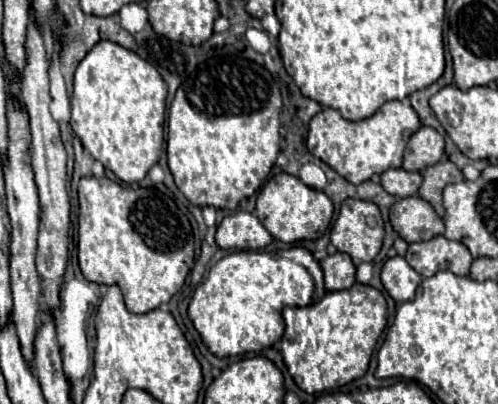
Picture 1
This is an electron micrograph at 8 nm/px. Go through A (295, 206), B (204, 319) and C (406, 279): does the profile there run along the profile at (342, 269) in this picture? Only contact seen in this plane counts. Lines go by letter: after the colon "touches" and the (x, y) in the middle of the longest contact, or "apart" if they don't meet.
A: apart
B: touches (323, 276)
C: apart

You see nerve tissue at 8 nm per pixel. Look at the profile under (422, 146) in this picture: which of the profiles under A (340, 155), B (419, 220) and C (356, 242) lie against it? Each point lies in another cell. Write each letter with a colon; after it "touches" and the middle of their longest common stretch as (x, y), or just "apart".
A: touches (407, 143)
B: apart
C: apart

